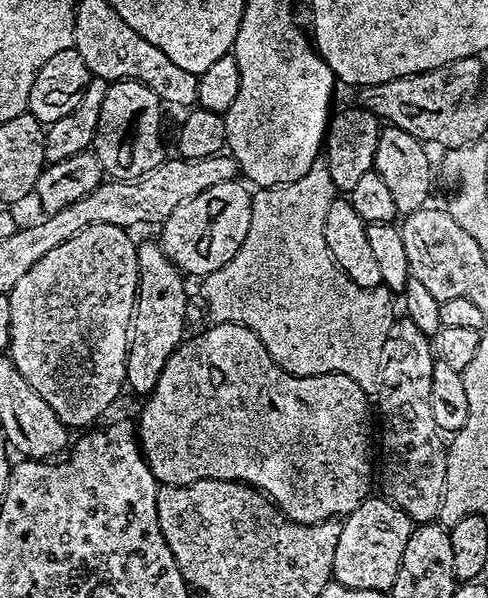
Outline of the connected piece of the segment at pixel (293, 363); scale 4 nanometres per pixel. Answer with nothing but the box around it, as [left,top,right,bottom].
[203,163,398,379]

